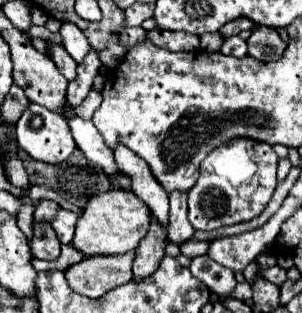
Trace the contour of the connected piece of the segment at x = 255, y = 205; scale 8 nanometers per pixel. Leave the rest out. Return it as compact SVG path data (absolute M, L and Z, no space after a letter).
M246 137L228 143L230 145L220 145L206 155L206 159L200 163L200 177L188 191L188 211L194 229L212 231L224 225L250 221L266 209L276 189L278 155L274 153L272 145Z

